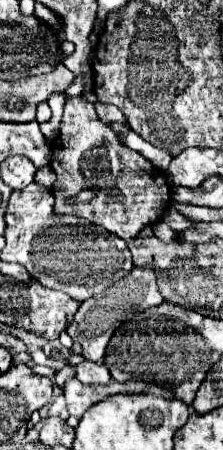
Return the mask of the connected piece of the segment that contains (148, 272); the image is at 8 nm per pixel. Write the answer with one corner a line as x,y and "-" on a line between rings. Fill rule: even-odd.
135,267
127,279
117,281
115,285
109,287
109,295
97,295
93,299
87,299
85,303
81,303
81,307
77,309
73,321
67,327
67,333
71,335
73,341
81,343
83,347
83,357
86,360
98,362
105,355
105,347
113,335
113,331
127,319
133,317
139,311
145,311
149,307
157,307
163,303
163,297
157,291
157,283
155,283
155,271
151,267
139,269

